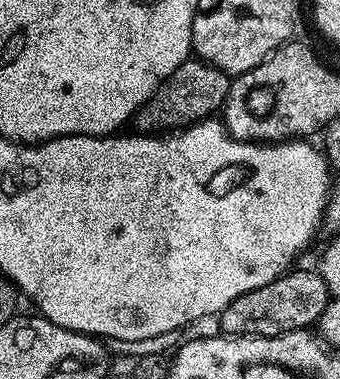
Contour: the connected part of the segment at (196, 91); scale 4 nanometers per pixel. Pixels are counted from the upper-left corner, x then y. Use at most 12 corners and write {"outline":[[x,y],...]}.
{"outline":[[183,62],[135,116],[143,133],[170,133],[222,108],[232,76]]}

